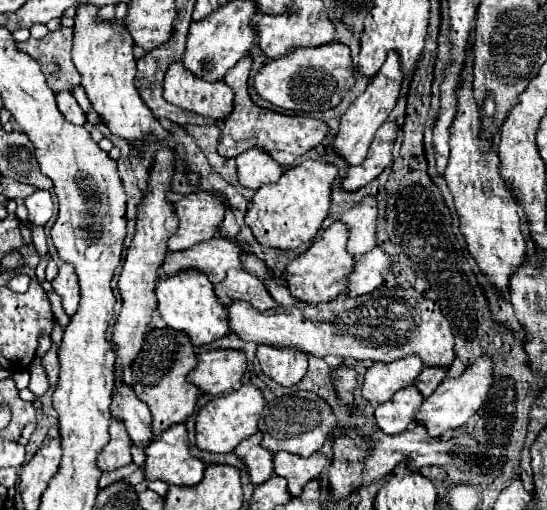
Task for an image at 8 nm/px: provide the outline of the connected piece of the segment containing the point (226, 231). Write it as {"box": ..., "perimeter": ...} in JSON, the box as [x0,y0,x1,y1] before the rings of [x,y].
{"box":[221,209,239,239],"perimeter":[[[229,209],[227,211],[227,215],[225,215],[225,221],[223,221],[223,225],[221,225],[221,235],[225,235],[225,237],[233,237],[233,239],[237,239],[237,231],[239,231],[239,227],[237,227],[237,223],[235,223],[235,217],[233,217],[233,211]]]}

